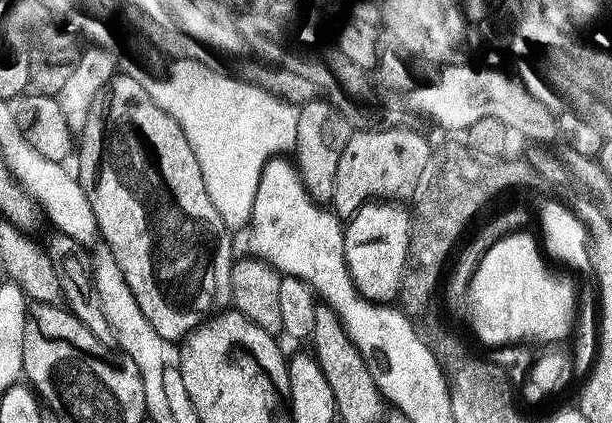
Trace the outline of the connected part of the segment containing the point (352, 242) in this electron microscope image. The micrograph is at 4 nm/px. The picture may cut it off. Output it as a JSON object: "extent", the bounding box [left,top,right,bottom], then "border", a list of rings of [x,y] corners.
{"extent":[345,202,413,305],"border":[[[401,202],[364,205],[347,224],[345,253],[355,286],[374,304],[392,305],[401,295],[411,250],[413,212]]]}

